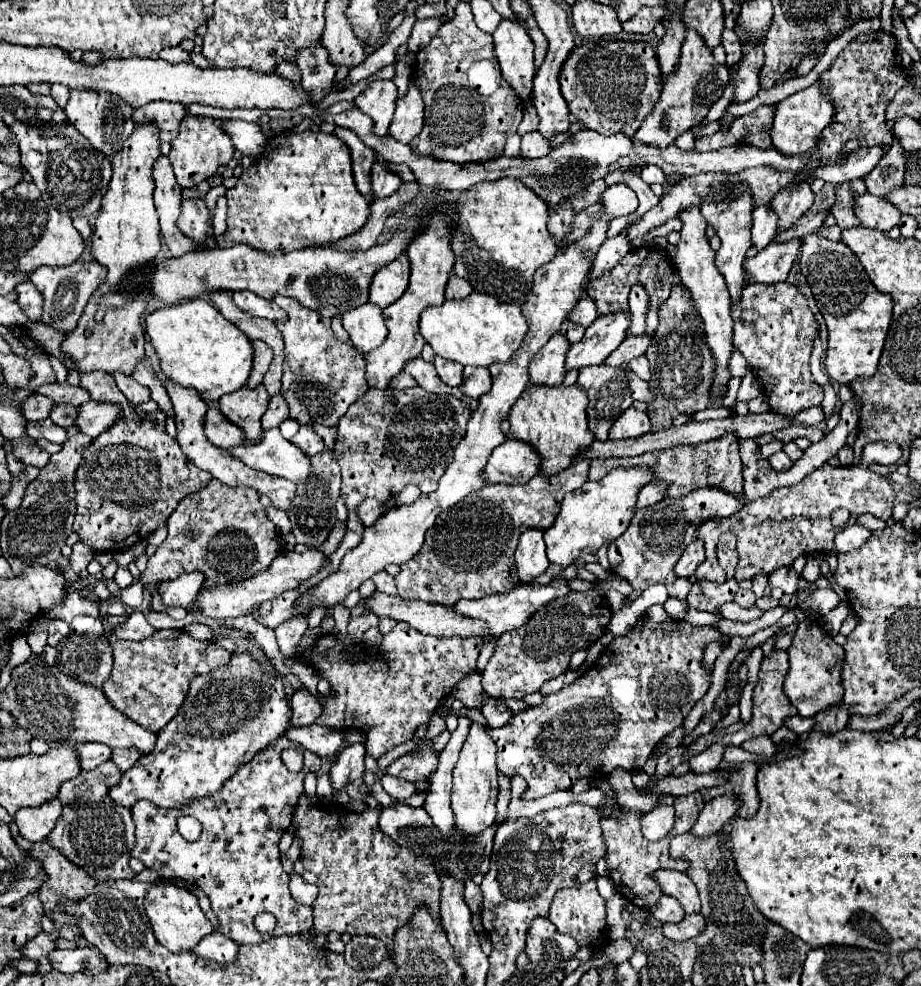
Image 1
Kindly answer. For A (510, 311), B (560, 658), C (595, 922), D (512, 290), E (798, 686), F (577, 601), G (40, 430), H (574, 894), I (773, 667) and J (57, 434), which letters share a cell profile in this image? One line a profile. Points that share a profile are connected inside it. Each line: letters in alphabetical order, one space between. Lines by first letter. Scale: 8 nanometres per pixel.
A
B F
C H
D
E
G J
I

